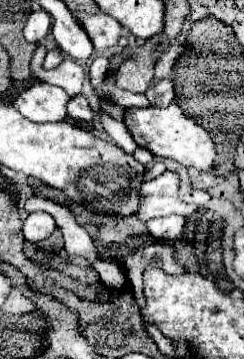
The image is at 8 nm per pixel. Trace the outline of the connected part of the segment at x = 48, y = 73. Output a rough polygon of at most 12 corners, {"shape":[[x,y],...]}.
{"shape":[[47,50],[32,57],[38,81],[62,87],[70,97],[82,91],[84,69],[64,59],[56,69],[42,66]]}

